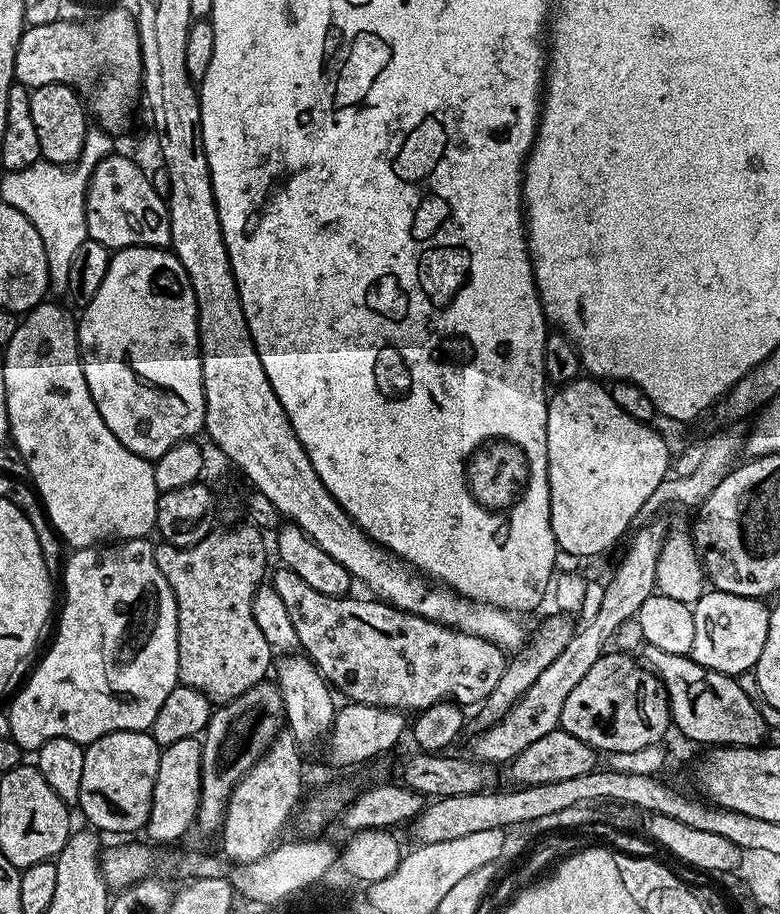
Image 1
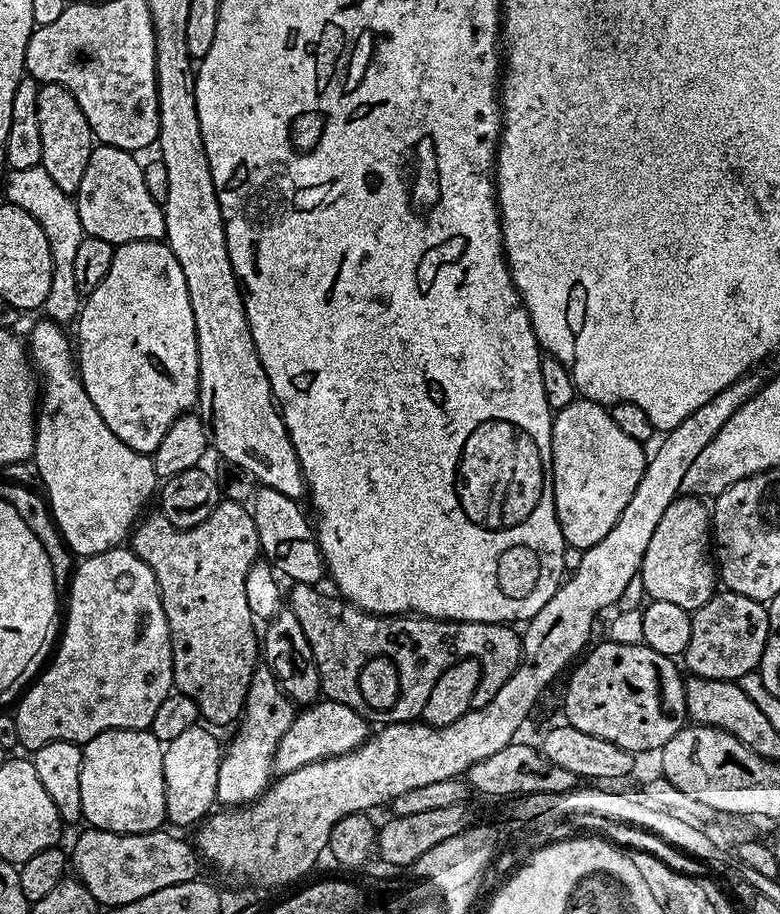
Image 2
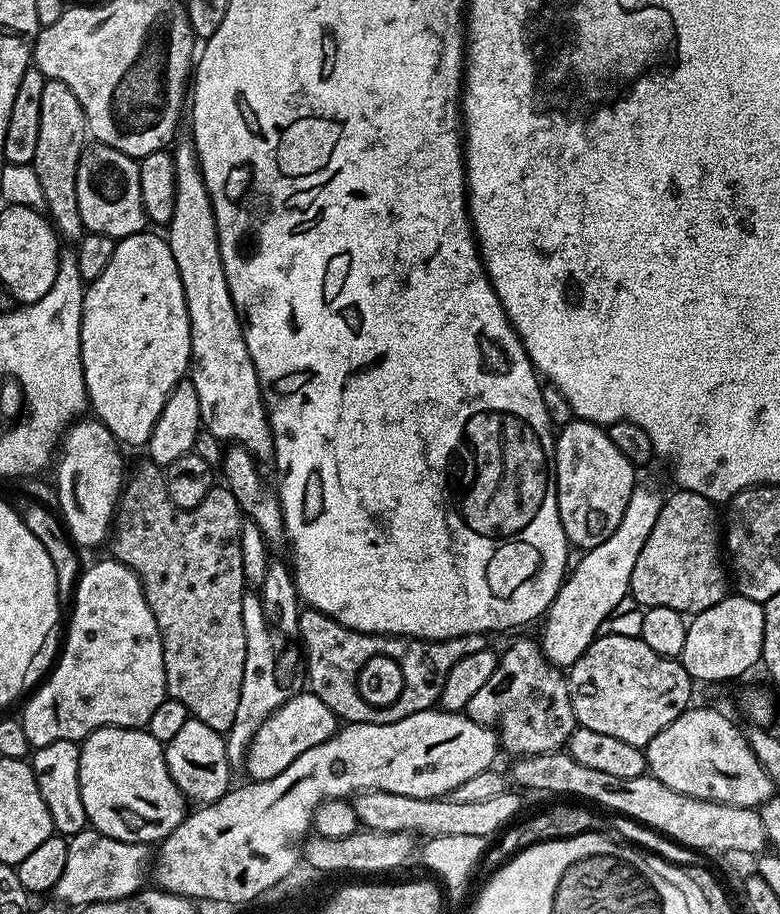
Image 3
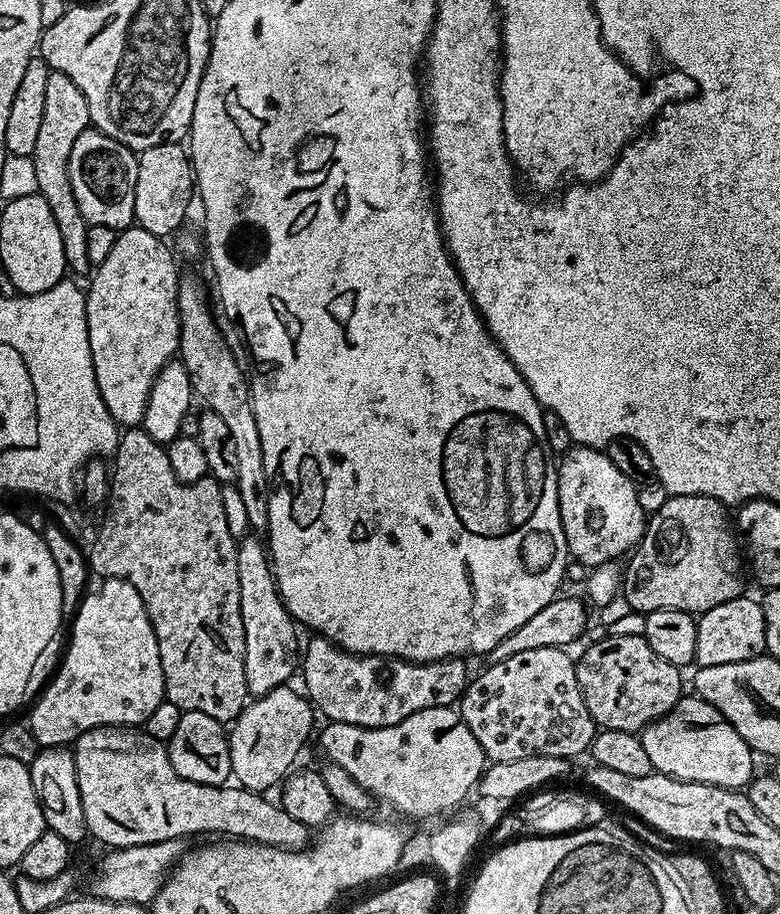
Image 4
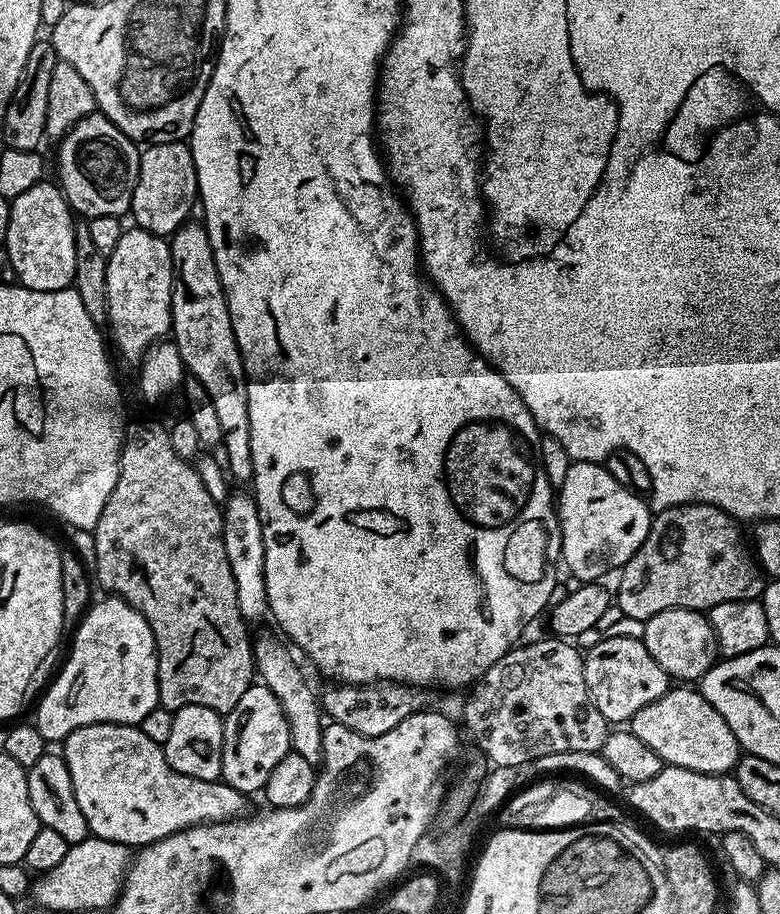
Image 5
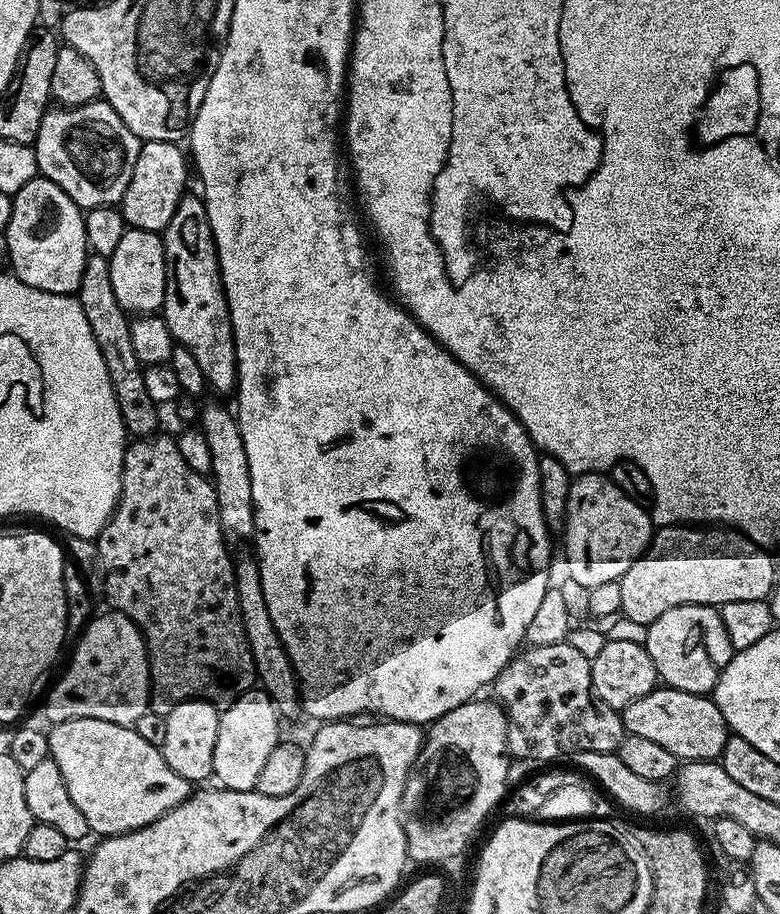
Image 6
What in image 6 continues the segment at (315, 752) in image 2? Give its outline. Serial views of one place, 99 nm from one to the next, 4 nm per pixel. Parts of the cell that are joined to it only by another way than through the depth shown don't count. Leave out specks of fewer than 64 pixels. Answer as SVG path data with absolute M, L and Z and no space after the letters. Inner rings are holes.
M249 690L232 701L220 712L220 721L218 722L218 738L214 742L214 766L212 767L212 776L215 783L221 788L238 790L239 792L253 791L258 782L258 773L262 771L262 766L274 750L274 746L279 744L282 739L280 733L280 723L282 717L276 711L276 703L270 699L268 693L263 690Z

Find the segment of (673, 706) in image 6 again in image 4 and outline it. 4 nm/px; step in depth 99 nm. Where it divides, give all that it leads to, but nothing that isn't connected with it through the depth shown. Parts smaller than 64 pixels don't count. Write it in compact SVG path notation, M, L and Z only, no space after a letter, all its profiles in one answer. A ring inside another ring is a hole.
M695 694L681 695L680 701L660 719L646 725L639 737L653 769L661 776L744 790L754 775L752 749L720 711Z

